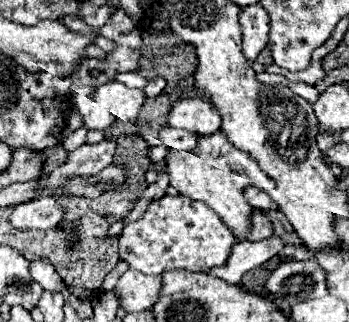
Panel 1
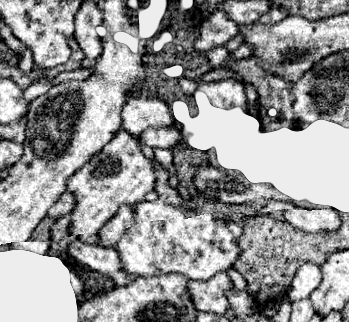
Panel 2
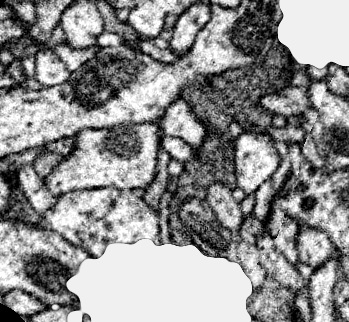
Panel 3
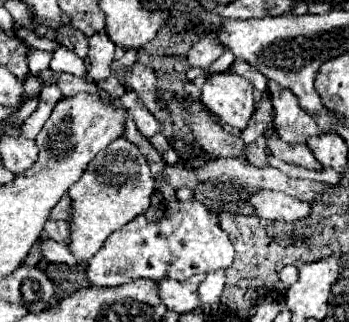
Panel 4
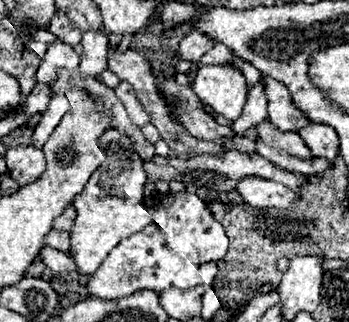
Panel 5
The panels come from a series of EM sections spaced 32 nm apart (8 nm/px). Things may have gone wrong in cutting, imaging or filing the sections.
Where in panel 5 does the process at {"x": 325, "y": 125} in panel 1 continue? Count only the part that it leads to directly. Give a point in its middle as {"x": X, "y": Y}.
{"x": 3, "y": 91}

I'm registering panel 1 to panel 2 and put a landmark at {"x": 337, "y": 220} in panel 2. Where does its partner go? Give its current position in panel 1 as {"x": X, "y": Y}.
{"x": 16, "y": 216}

